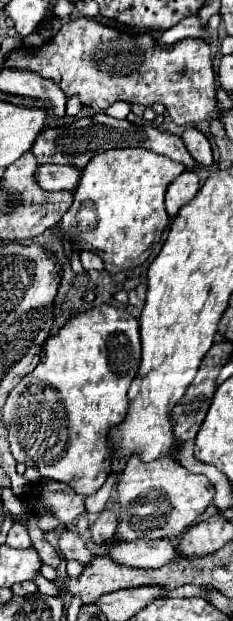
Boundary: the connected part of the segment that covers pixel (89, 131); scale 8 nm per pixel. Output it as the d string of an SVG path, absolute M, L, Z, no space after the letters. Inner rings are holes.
M98 113L94 117L82 117L80 123L72 123L68 127L58 127L58 129L46 129L38 135L38 139L32 145L32 153L38 161L38 165L44 163L56 163L56 165L74 165L74 167L84 167L94 155L106 149L114 147L144 147L154 153L166 155L174 161L184 163L188 169L196 167L196 161L190 157L188 149L184 147L182 139L176 135L170 135L166 131L158 131L152 125L132 125L130 121L120 121L112 119L106 113ZM84 121L84 125L80 125Z

